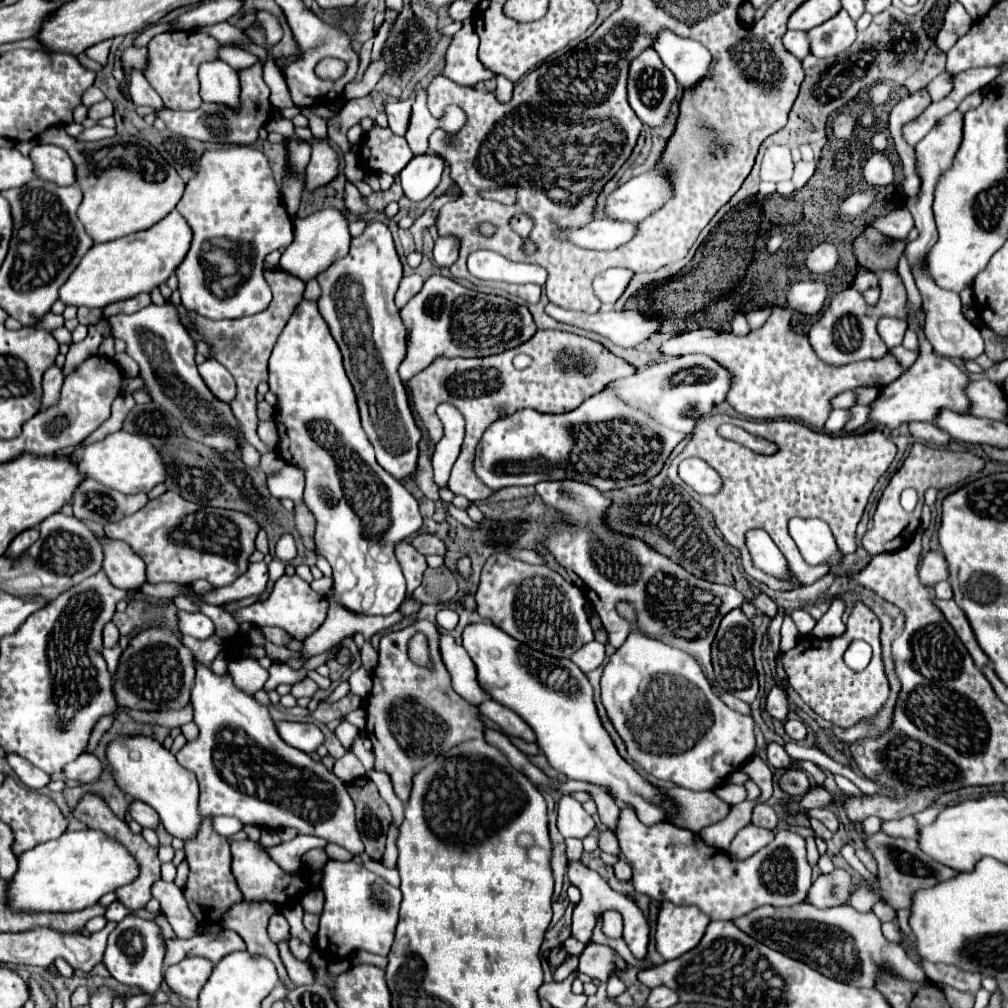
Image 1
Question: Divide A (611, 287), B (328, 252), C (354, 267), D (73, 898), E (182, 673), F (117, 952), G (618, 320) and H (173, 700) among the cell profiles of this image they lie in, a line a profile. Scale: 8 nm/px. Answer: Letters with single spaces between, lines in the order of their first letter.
A
B
C
D
E H
F
G

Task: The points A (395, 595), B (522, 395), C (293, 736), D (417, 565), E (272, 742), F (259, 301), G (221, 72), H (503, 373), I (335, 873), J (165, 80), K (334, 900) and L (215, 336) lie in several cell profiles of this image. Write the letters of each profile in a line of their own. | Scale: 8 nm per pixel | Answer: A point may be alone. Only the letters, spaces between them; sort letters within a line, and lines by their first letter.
A
B H
C
D
E
F
G
I K
J
L

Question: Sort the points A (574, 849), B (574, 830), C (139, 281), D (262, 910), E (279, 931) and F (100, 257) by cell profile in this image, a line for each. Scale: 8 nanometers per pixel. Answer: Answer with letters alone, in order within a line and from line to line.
A
B
C F
D
E

